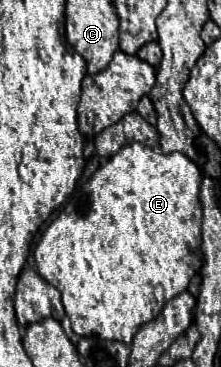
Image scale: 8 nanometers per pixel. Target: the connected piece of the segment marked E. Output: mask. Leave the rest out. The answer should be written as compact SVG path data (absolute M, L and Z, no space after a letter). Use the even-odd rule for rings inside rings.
M131 142L71 194L37 244L35 264L41 278L61 292L65 312L77 336L93 334L101 340L131 344L139 326L153 322L167 300L187 290L195 274L195 266L189 260L203 262L201 180L201 170L185 154L161 154L139 142Z

